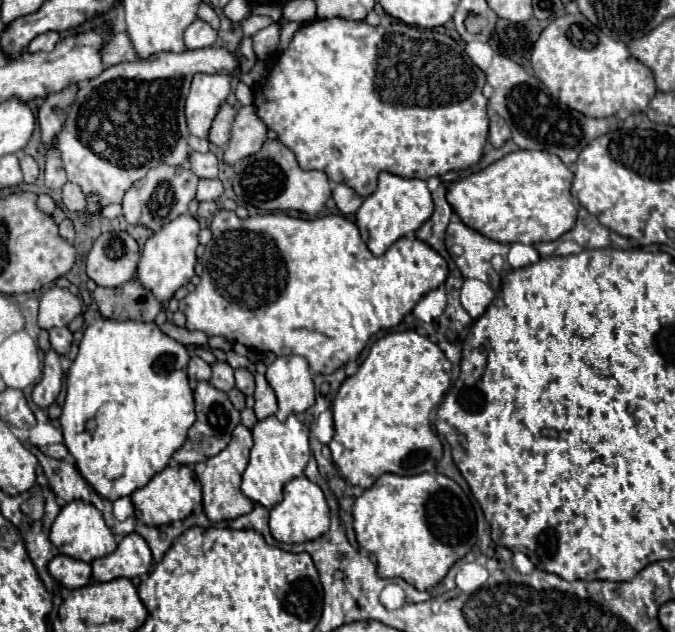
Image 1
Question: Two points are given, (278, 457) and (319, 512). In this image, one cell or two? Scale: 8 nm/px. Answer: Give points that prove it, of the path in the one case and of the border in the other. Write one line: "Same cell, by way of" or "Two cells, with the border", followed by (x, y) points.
Two cells, with the border (270, 510), (283, 500), (283, 487), (285, 483), (304, 474)

